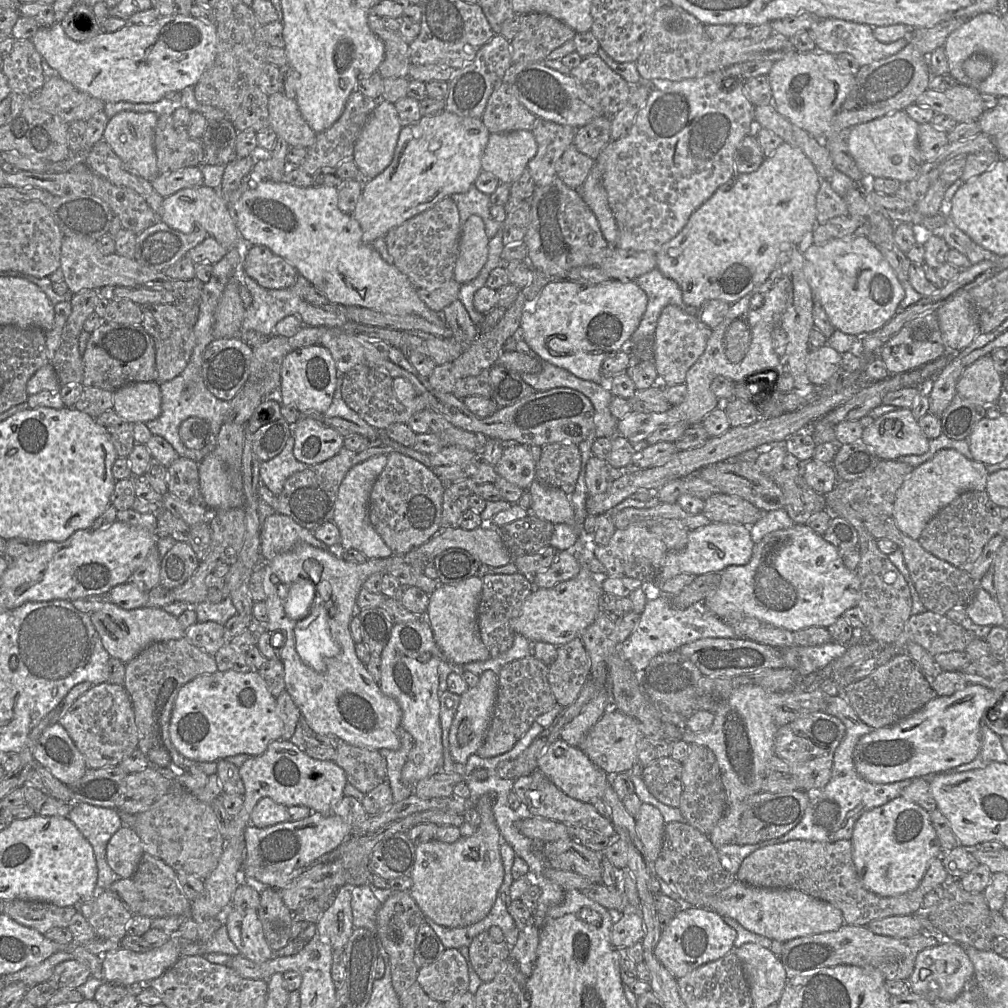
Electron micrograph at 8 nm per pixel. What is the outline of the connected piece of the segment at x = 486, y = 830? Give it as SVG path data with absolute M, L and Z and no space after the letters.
M482 796L475 808L480 814L480 824L473 835L454 843L432 840L416 846L409 893L424 917L443 927L461 928L482 920L490 912L503 882L502 839L491 800Z

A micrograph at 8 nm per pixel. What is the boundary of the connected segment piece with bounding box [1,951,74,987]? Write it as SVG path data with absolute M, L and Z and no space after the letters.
M64 951L57 952L41 963L25 967L17 972L1 976L5 984L13 982L22 982L28 987L50 980L58 964L66 960L72 960L73 954Z

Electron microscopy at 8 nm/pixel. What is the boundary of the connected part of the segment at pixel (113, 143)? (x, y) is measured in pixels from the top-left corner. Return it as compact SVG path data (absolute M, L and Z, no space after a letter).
M121 111L109 119L103 134L103 140L110 145L124 164L150 182L160 175L154 150L158 118L154 112Z

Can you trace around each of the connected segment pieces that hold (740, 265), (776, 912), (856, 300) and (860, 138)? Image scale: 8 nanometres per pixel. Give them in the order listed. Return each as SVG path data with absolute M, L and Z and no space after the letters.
M783 142L756 171L735 174L696 209L684 228L656 252L656 268L678 283L687 305L700 308L711 300L733 304L764 283L779 255L797 248L803 236L819 225L816 195L820 184L821 178L810 159L799 148Z
M736 879L731 886L709 898L708 903L704 903L704 907L697 908L709 909L715 911L720 916L728 916L738 922L746 930L781 943L785 943L799 937L812 936L824 932L834 932L844 925L841 911L830 903L813 898L795 889L768 889L753 887Z
M860 236L853 239L833 239L824 245L812 244L803 254L804 254L804 276L810 288L812 289L814 302L817 301L821 304L835 329L855 336L864 336L868 333L880 329L895 316L899 303L905 297L904 288L902 286L902 283L897 278L894 270L884 257L884 255L867 237Z
M904 110L861 123L850 128L845 137L858 168L869 178L892 178L899 182L914 179L924 162L918 143L919 124Z

